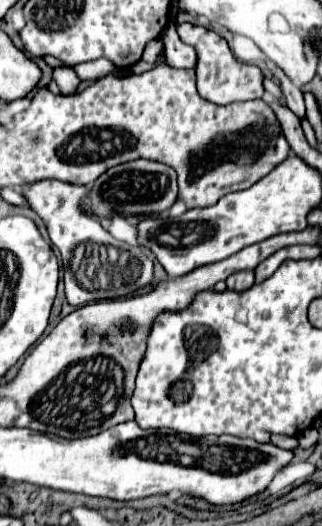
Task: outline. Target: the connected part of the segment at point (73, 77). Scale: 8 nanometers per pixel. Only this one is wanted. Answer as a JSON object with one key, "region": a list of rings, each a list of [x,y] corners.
{"region":[[[71,67],[54,68],[53,79],[57,83],[63,95],[75,93],[77,87],[81,83],[78,76]]]}

